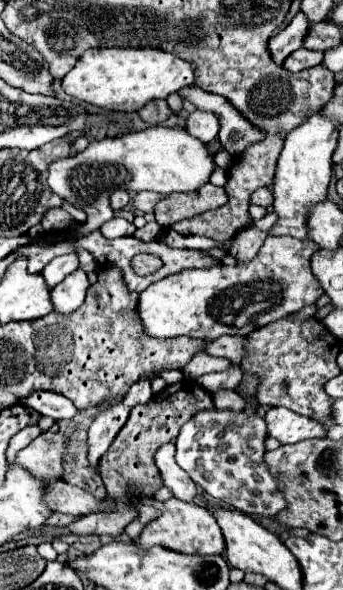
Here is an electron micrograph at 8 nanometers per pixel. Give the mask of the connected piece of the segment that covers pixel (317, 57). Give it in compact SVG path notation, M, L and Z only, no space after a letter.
M298 48L294 50L286 60L284 60L284 68L292 70L292 72L298 72L298 70L304 70L304 68L312 68L312 66L318 66L320 60L322 60L322 52L316 52L316 50L308 50L308 48Z

